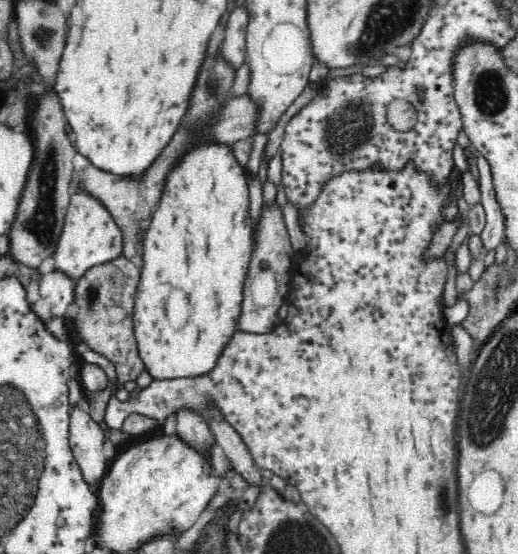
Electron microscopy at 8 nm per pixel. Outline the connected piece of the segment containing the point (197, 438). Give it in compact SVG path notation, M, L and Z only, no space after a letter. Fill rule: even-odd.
M180 408L176 417L178 418L176 434L181 435L186 442L190 442L200 452L212 453L215 441L207 419L198 410L190 410L190 408Z

